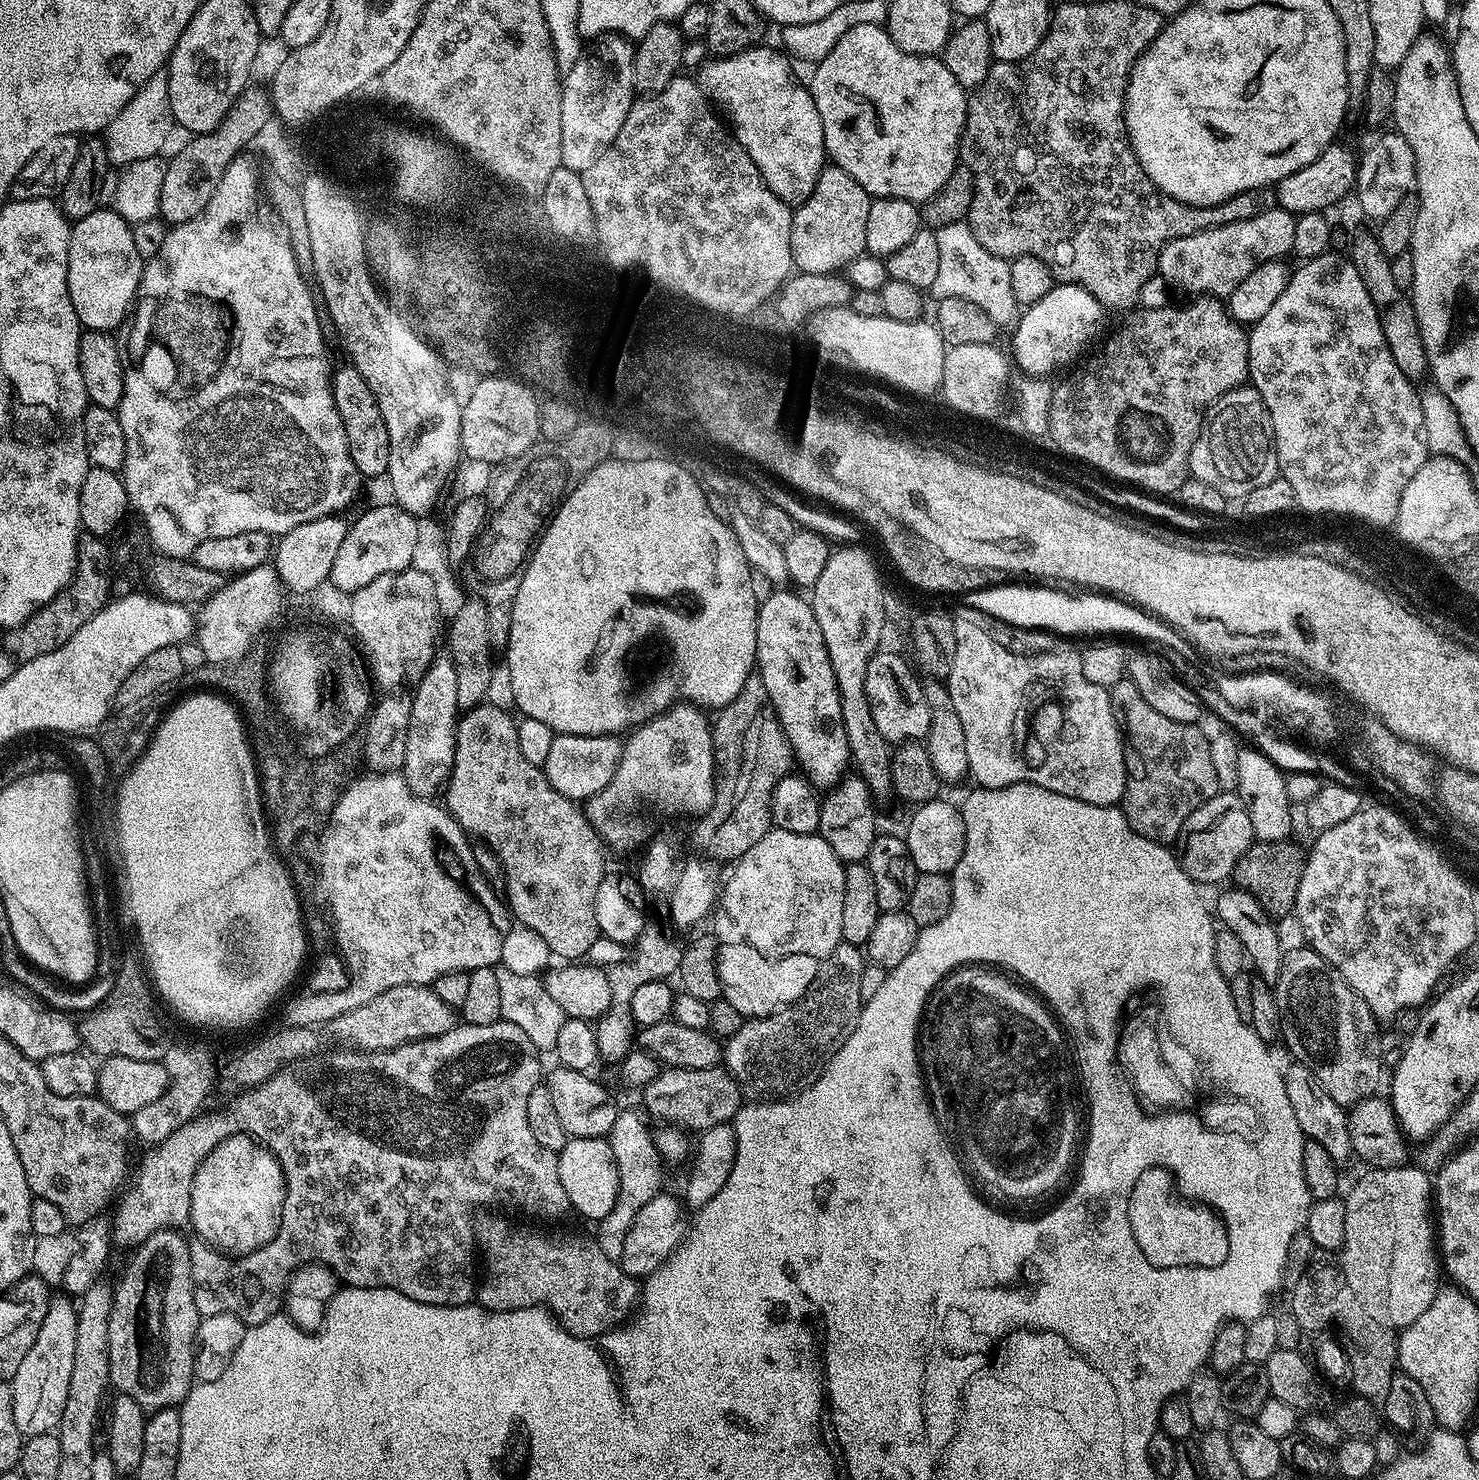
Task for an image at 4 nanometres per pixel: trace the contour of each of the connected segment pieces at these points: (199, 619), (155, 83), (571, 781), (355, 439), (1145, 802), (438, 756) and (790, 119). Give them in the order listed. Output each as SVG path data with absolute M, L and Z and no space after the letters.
M263 564L239 576L233 576L203 604L194 616L194 639L202 646L204 659L210 664L224 664L244 653L252 632L268 621L270 609L276 608L276 590L282 586L275 567Z
M163 73L151 75L146 83L136 92L115 116L114 121L105 125L103 142L111 165L124 167L144 158L157 156L168 138L174 121L169 109L168 77Z
M559 734L543 764L544 773L554 790L566 798L577 802L587 802L594 794L598 794L614 778L614 770L618 770L618 762L624 745L619 735L615 736L579 736L578 734Z
M351 366L336 368L332 374L332 393L334 406L338 406L338 414L342 418L342 426L346 430L346 442L350 446L350 456L354 458L354 466L361 477L383 477L390 466L390 434L386 434L386 422L382 418L382 410L378 410L378 402L374 398L374 390L366 386L366 378L358 374Z
M1119 680L1110 689L1110 695L1122 721L1124 737L1128 775L1122 801L1124 816L1142 838L1171 845L1179 836L1186 818L1220 791L1218 774L1214 774L1214 762L1210 759L1208 736L1203 727L1174 722L1174 718L1158 714L1158 710L1138 694L1138 686L1134 686L1132 680Z
M440 654L433 660L426 674L414 686L416 693L411 693L412 709L410 710L410 726L406 730L406 758L402 775L415 796L435 797L436 791L447 785L452 775L454 758L456 757L456 726L458 723L458 674L454 670L451 655Z
M764 47L747 48L732 56L709 59L698 68L698 83L709 101L729 121L732 119L736 123L736 141L746 150L746 154L750 154L768 189L784 204L799 206L810 198L810 194L814 194L814 186L826 166L822 118L818 114L818 106L814 106L811 91L805 85L803 88L796 84L796 76L792 73L793 61L779 47Z

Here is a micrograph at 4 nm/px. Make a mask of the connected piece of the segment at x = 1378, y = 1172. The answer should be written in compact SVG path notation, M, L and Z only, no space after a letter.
M1397 1166L1395 1168L1373 1168L1367 1169L1366 1174L1362 1175L1358 1182L1353 1186L1349 1196L1345 1197L1346 1219L1345 1219L1345 1237L1343 1238L1343 1246L1339 1251L1338 1266L1346 1278L1347 1286L1354 1293L1354 1298L1362 1310L1368 1317L1372 1318L1384 1328L1389 1330L1403 1330L1410 1322L1417 1320L1419 1315L1424 1314L1429 1309L1430 1302L1433 1301L1440 1289L1440 1272L1442 1276L1442 1266L1438 1253L1438 1244L1436 1241L1436 1232L1434 1229L1434 1218L1431 1212L1432 1208L1432 1180L1425 1169L1415 1166L1404 1168L1405 1166Z

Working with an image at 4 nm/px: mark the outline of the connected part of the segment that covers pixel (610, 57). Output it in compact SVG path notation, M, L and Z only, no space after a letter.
M607 33L597 39L592 56L581 59L561 83L562 150L560 161L570 170L582 174L618 136L626 114L636 99L634 78L635 45L624 36Z

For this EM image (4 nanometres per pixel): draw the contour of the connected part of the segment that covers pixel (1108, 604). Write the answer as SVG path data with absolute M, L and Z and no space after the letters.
M1014 582L1000 585L989 585L978 591L965 593L967 607L982 610L999 621L1014 625L1016 628L1047 630L1055 635L1075 636L1074 634L1130 634L1138 640L1154 644L1150 638L1148 626L1161 622L1159 617L1147 613L1144 609L1101 592L1084 592L1070 594L1054 590L1052 586L1016 586Z

